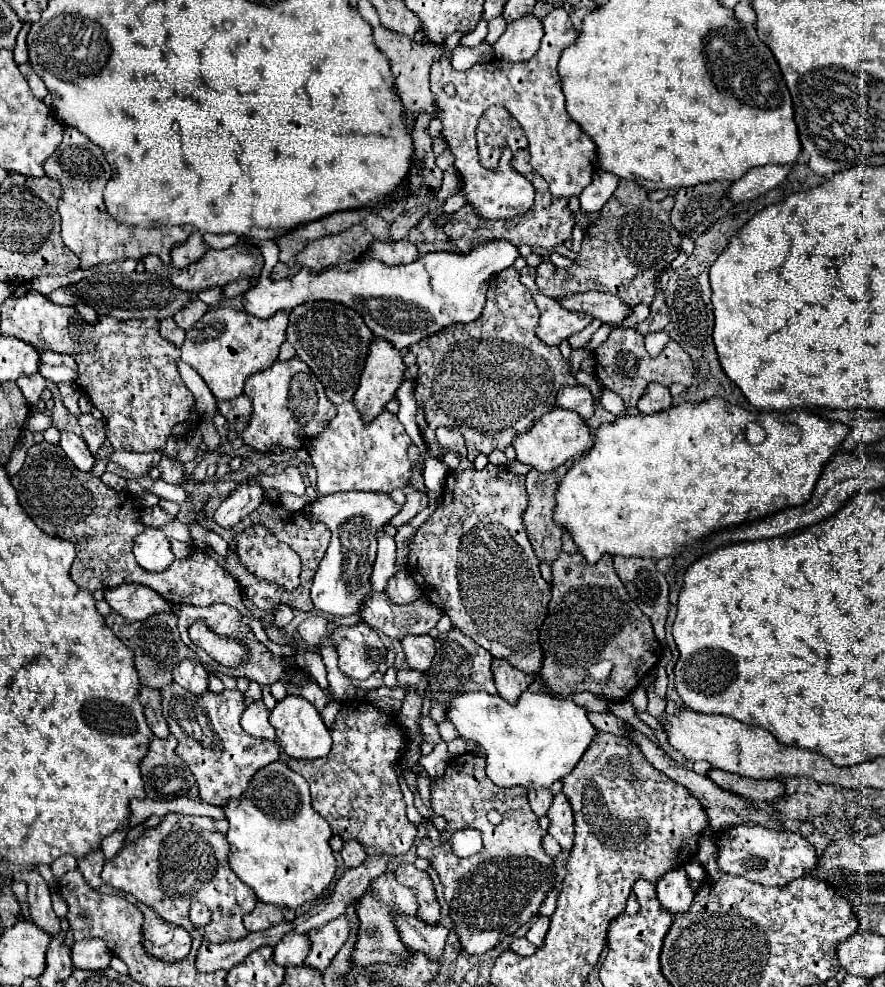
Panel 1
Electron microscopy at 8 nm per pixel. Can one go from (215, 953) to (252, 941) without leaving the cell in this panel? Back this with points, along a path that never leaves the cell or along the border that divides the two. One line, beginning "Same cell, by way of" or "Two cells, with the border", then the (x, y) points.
Same cell, by way of (233, 947)

